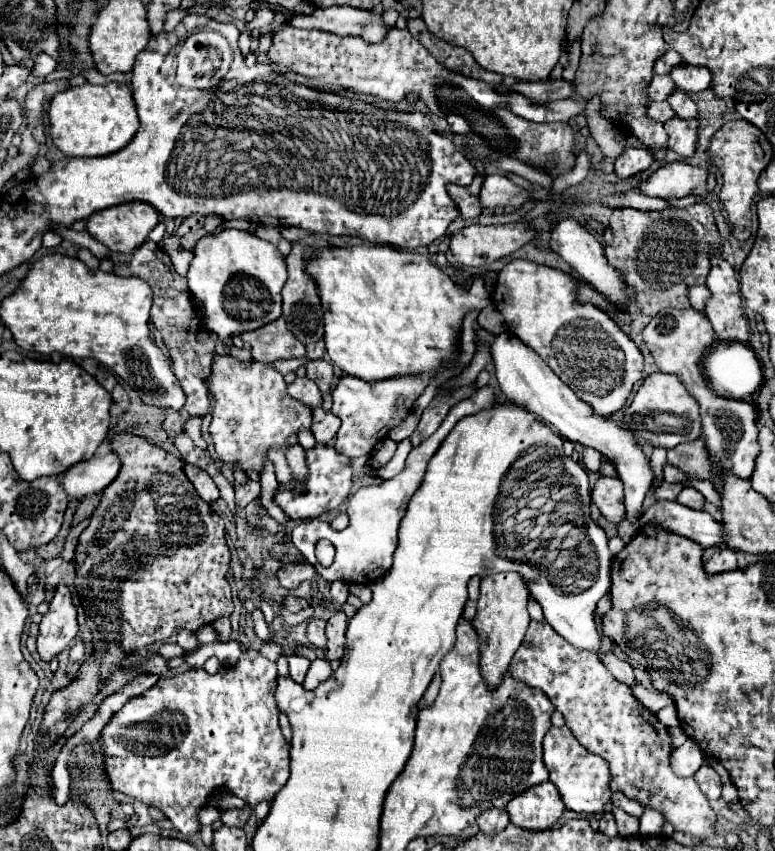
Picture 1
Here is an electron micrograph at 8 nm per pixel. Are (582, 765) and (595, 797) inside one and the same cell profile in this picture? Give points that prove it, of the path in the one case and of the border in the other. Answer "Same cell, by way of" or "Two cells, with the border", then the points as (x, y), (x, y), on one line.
Same cell, by way of (586, 782)

